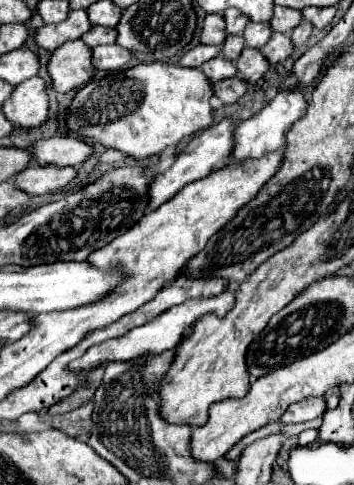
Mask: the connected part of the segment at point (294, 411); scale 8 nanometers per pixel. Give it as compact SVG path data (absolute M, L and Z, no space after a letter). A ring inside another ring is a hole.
M309 397L303 401L297 401L295 405L289 405L287 411L279 417L283 423L305 423L315 417L319 417L325 411L325 399L321 397Z

